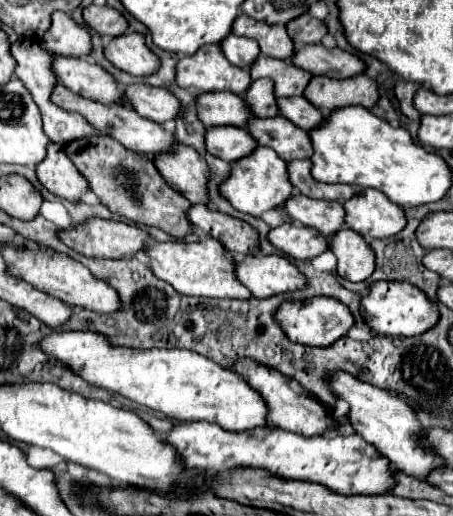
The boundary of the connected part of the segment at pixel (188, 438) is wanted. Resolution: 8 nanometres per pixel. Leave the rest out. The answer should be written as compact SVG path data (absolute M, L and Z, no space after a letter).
M209 421L179 423L173 427L171 441L187 469L207 469L215 473L225 473L235 467L267 469L269 473L279 473L279 477L295 481L321 483L337 493L369 493L381 495L393 485L389 471L389 461L373 445L363 441L359 435L351 437L301 437L299 433L283 431L277 427L259 427L247 431L225 431L223 427Z

